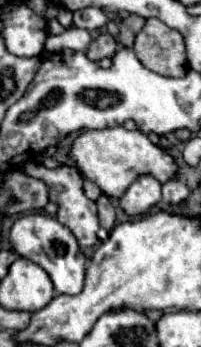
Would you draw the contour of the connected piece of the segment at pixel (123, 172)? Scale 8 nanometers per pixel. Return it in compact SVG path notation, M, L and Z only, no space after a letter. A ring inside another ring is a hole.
M120 125L80 133L70 147L70 159L76 163L84 177L96 183L104 195L114 199L120 199L132 181L140 175L152 175L161 183L176 175L176 163L166 151L156 147L142 131L126 131Z

